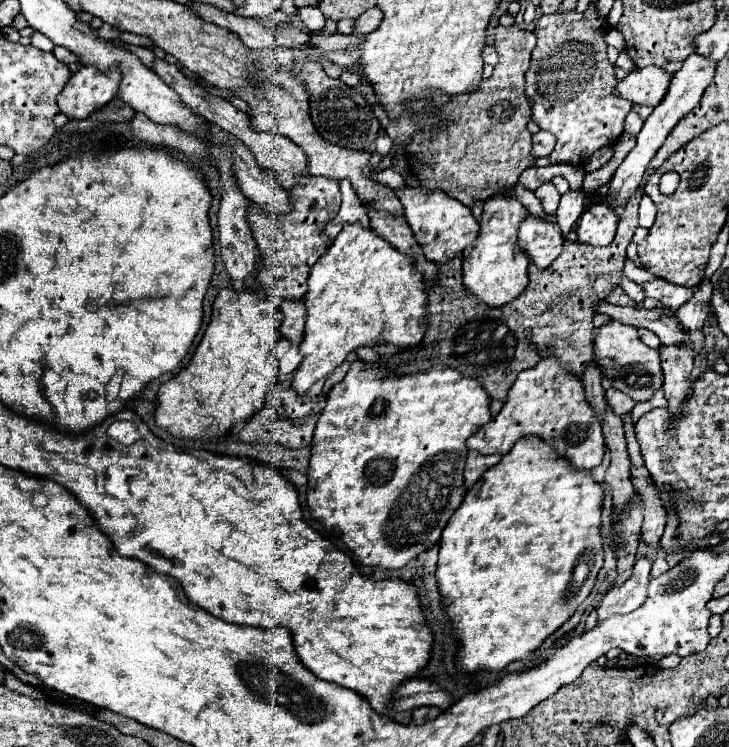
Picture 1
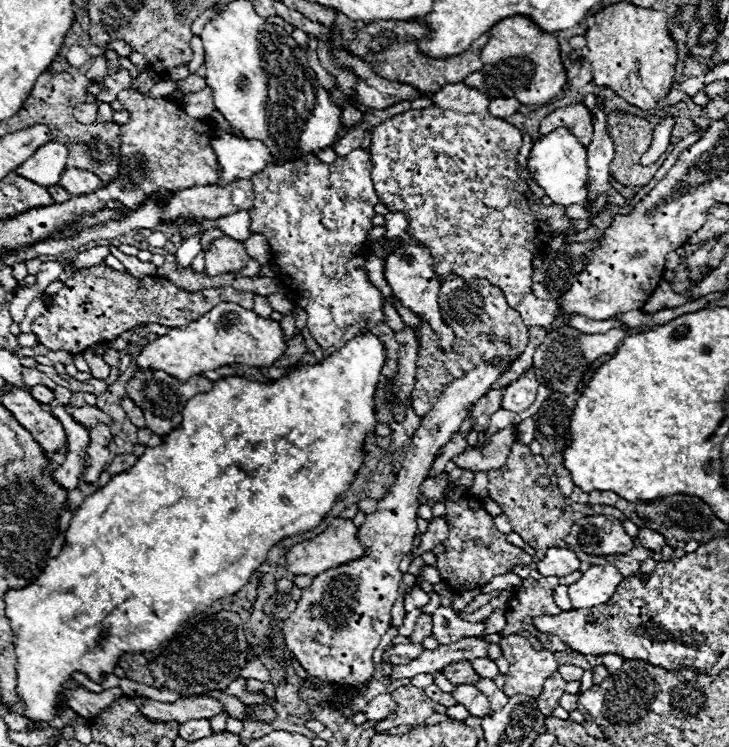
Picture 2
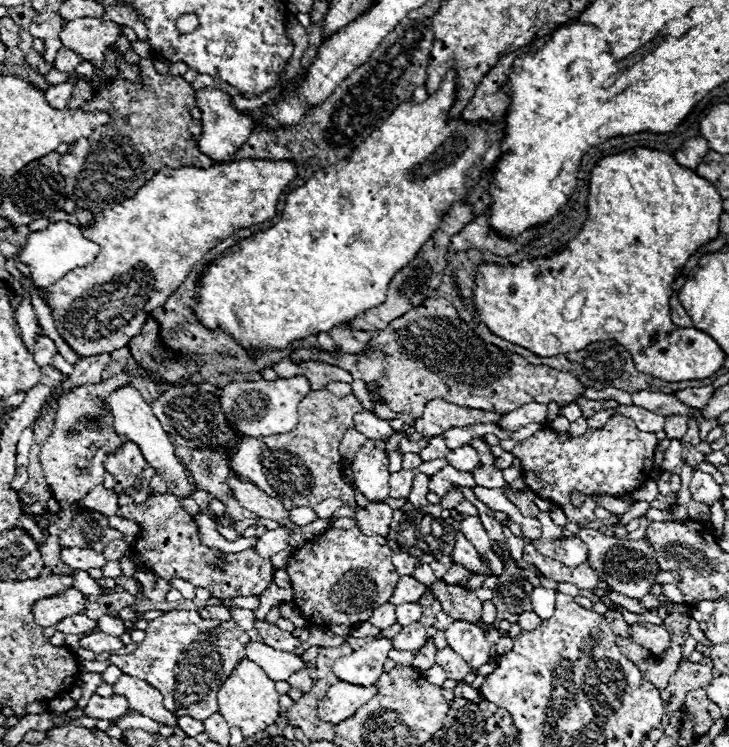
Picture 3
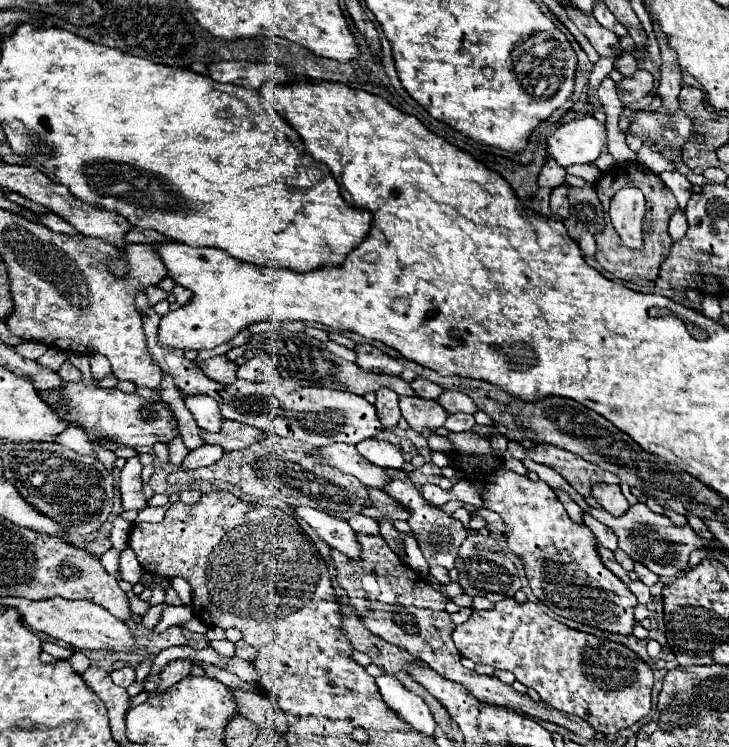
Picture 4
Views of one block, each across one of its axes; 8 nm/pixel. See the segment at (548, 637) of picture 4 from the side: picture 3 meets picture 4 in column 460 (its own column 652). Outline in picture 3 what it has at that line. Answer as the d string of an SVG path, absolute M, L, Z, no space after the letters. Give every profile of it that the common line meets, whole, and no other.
M638 622L638 624L632 624L628 632L636 644L640 644L652 654L662 654L670 644L670 632L662 624L656 626L648 622Z

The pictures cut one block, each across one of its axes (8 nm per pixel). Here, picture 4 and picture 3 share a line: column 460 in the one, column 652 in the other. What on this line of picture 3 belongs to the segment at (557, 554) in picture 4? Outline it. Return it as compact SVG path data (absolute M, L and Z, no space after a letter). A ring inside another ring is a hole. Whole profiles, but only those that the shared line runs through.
M614 414L604 428L588 428L582 436L570 436L566 442L562 442L554 430L542 428L534 436L516 442L510 452L522 460L524 482L536 496L558 504L564 510L568 522L586 526L596 520L594 510L598 504L592 498L594 494L620 498L620 494L634 492L650 480L654 470L656 444L658 438L654 432L642 432L630 418ZM570 490L578 490L586 496L582 508L576 510L570 506Z

